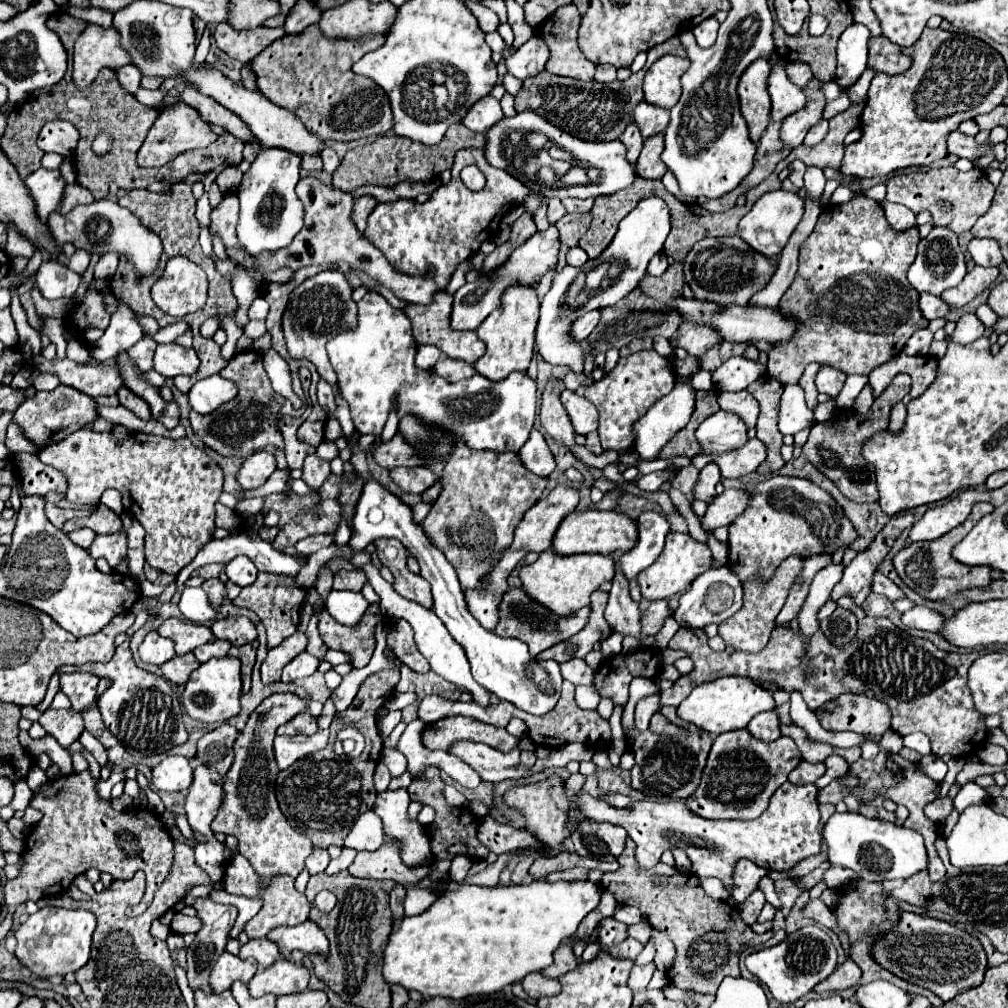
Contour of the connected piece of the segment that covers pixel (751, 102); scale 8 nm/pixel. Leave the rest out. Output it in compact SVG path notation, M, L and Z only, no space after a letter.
M768 58L754 60L738 82L740 110L750 130L750 140L754 144L760 142L768 122L770 122L770 94L768 94L768 76L772 72L772 64Z

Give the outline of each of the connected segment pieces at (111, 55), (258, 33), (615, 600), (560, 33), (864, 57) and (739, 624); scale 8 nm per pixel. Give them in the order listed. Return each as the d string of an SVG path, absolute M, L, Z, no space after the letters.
M88 24L88 28L74 44L72 76L74 76L74 86L78 90L92 86L94 78L102 68L116 70L132 62L132 56L122 48L120 40L122 36L114 26L102 28Z
M222 22L214 30L216 46L224 50L228 56L240 62L248 62L258 52L262 52L270 42L284 36L284 28L266 28L258 26L252 30L236 30L228 22Z
M620 566L616 568L616 576L612 578L612 590L606 606L606 622L610 624L612 632L622 636L634 636L640 640L642 624L640 624L640 608L630 598L628 580L620 574Z
M566 4L560 6L538 28L542 30L542 38L550 48L546 70L558 76L570 76L588 82L594 78L596 64L590 62L578 48L578 26L580 14L576 6Z
M864 24L848 26L838 40L838 70L836 84L846 88L854 84L868 62L868 40L870 30Z
M790 556L774 570L774 574L768 582L760 582L762 578L758 578L758 576L742 582L744 608L740 612L736 612L732 618L728 618L728 622L722 622L718 626L718 634L722 636L726 646L734 646L734 650L740 650L740 652L754 652L756 654L768 644L770 632L776 628L776 616L782 610L790 588L798 580L798 576L804 568L804 562L806 562L804 556Z

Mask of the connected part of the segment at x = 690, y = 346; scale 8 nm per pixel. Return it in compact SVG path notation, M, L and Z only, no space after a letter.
M682 322L672 338L674 348L684 348L692 356L704 356L716 344L720 344L720 338L712 334L712 328L696 326L692 322Z

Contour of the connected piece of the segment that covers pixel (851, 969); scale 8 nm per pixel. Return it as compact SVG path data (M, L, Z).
M846 960L836 968L836 974L832 974L832 978L826 978L824 982L820 982L820 986L816 986L816 992L846 990L850 986L856 986L860 976L862 976L862 970L858 968L858 964L854 960Z

